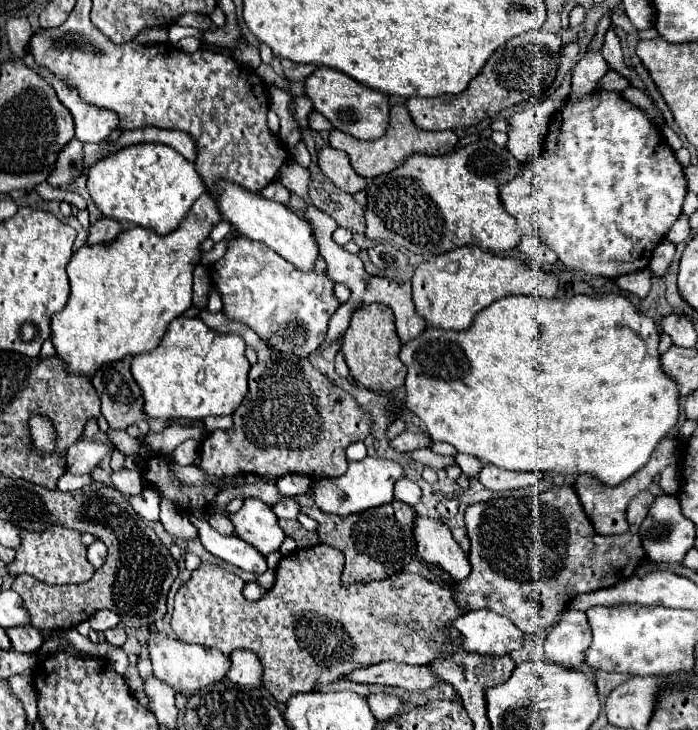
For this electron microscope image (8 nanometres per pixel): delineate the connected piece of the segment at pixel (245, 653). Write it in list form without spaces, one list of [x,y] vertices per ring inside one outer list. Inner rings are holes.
[[[234,650],[230,654],[232,660],[232,670],[228,672],[228,680],[234,680],[238,684],[246,686],[264,686],[262,680],[262,664],[256,654],[250,654],[250,650]]]

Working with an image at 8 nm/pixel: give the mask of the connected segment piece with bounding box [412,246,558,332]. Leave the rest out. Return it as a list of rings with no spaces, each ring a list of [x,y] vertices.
[[[456,248],[448,254],[436,256],[432,262],[424,262],[414,268],[412,292],[418,314],[432,328],[444,330],[468,330],[476,314],[488,308],[498,298],[512,294],[534,294],[540,298],[554,298],[558,290],[558,280],[552,274],[536,266],[522,264],[514,258],[500,258],[480,248]]]

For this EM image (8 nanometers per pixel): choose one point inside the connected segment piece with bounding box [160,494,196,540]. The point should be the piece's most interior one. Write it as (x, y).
(177, 524)

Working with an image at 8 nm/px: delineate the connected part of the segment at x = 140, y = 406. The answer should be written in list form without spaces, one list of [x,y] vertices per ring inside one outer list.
[[[132,356],[106,364],[96,372],[92,384],[102,402],[102,416],[114,430],[126,430],[144,418],[144,396],[130,372]]]

